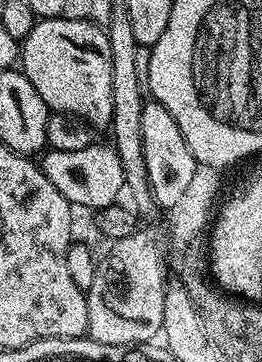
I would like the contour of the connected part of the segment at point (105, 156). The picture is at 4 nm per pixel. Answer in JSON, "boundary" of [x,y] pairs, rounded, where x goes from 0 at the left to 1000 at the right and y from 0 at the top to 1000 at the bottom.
{"boundary":[[[378,392],[324,403],[324,414],[179,414],[160,423],[156,461],[172,492],[218,514],[233,536],[290,577],[374,580],[416,572],[458,550],[473,528],[462,436],[447,436],[435,406],[408,409]]]}

